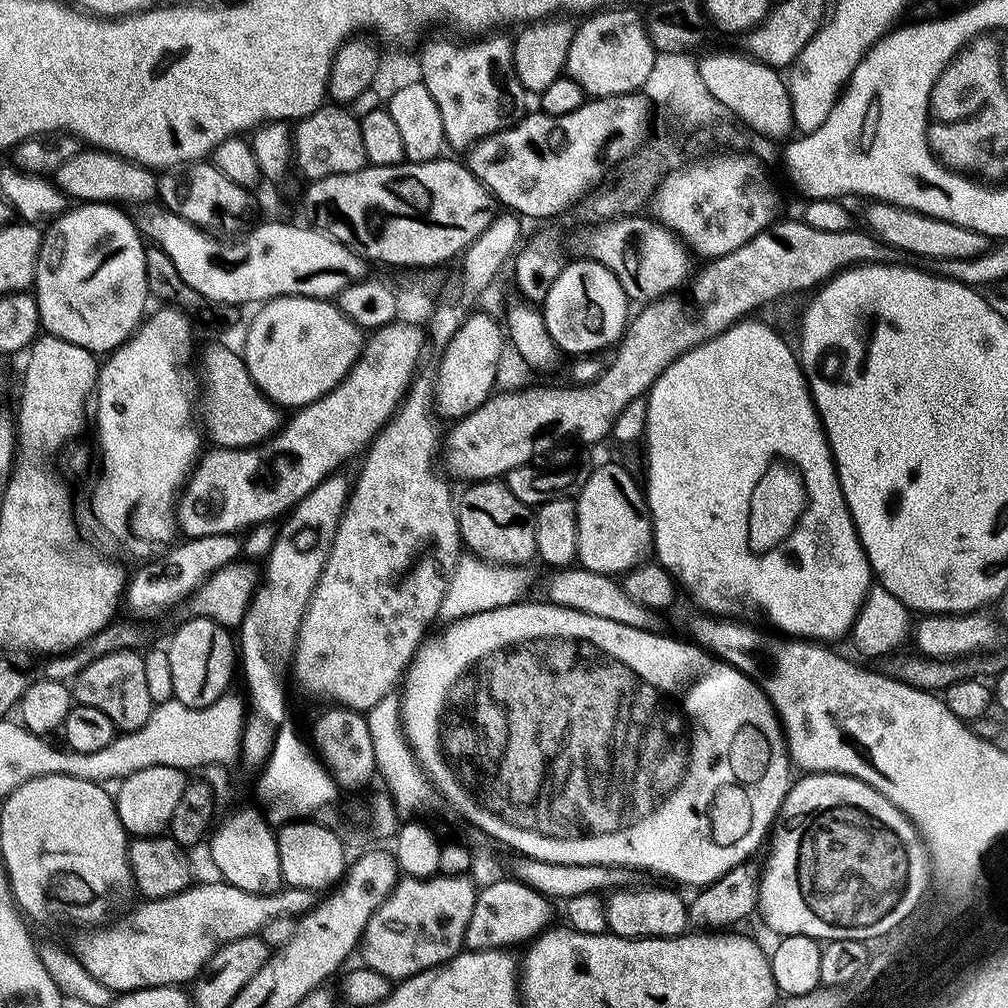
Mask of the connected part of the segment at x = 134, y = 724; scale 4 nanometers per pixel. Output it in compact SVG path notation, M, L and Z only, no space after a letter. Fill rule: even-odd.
M132 648L118 649L106 653L75 676L71 681L70 691L76 704L94 706L94 710L102 710L106 718L110 718L113 729L121 733L138 731L144 726L153 710L149 687L146 686L146 666L144 657Z

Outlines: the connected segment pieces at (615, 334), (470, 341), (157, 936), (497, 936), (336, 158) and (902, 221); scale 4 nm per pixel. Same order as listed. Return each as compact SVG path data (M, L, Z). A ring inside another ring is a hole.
M579 258L573 264L565 263L560 269L558 278L550 286L548 296L542 302L545 324L549 328L550 337L554 340L561 353L580 352L576 354L596 354L603 344L615 345L624 336L630 321L628 307L630 301L622 290L618 278L609 268L596 260Z
M473 311L443 347L440 369L434 372L434 407L441 417L459 418L477 410L492 396L496 371L506 348L506 328L488 312Z
M196 882L174 896L167 896L161 900L145 899L144 905L133 914L129 924L120 924L117 928L97 927L91 933L92 944L84 944L78 951L82 966L115 994L140 991L148 987L184 986L187 985L187 980L195 981L209 967L212 956L216 955L220 948L238 938L263 933L264 927L272 920L283 916L299 918L318 903L317 893L310 888L284 886L279 892L254 894L233 884L215 883Z
M501 878L492 886L477 891L464 943L469 949L511 949L511 944L527 945L549 927L553 901L523 883L520 878Z
M321 106L314 114L294 124L294 164L309 181L330 174L350 174L366 164L360 120L347 107Z
M869 199L864 208L863 227L881 242L902 250L911 257L922 256L923 261L936 259L972 259L990 248L990 237L978 234L978 230L966 230L954 222L922 214L918 210L903 208L897 204L887 204L884 200Z

